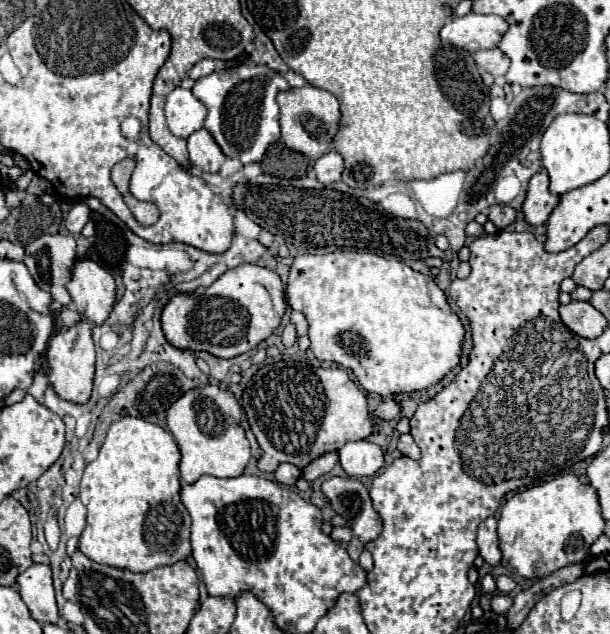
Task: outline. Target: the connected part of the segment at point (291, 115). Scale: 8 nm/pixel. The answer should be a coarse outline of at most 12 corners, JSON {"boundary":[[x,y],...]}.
{"boundary":[[281,92],[281,138],[317,160],[333,150],[341,120],[333,94]]}

